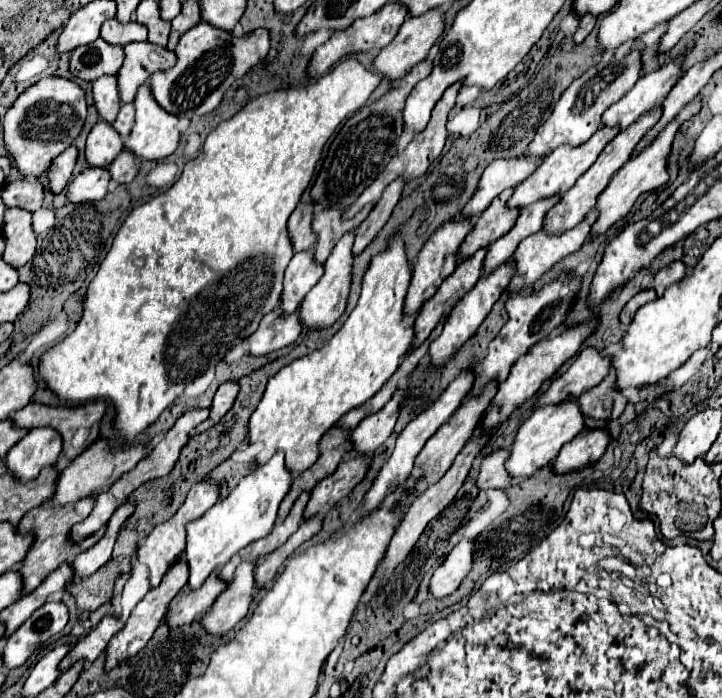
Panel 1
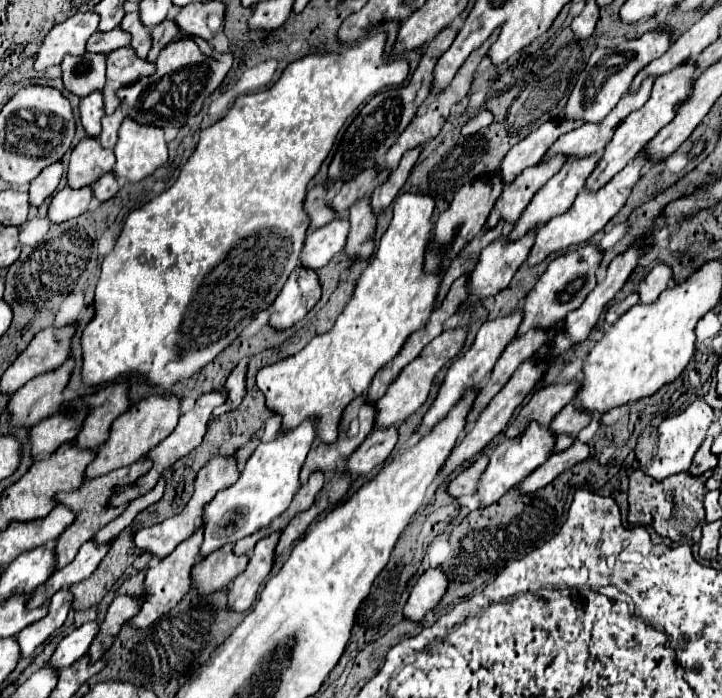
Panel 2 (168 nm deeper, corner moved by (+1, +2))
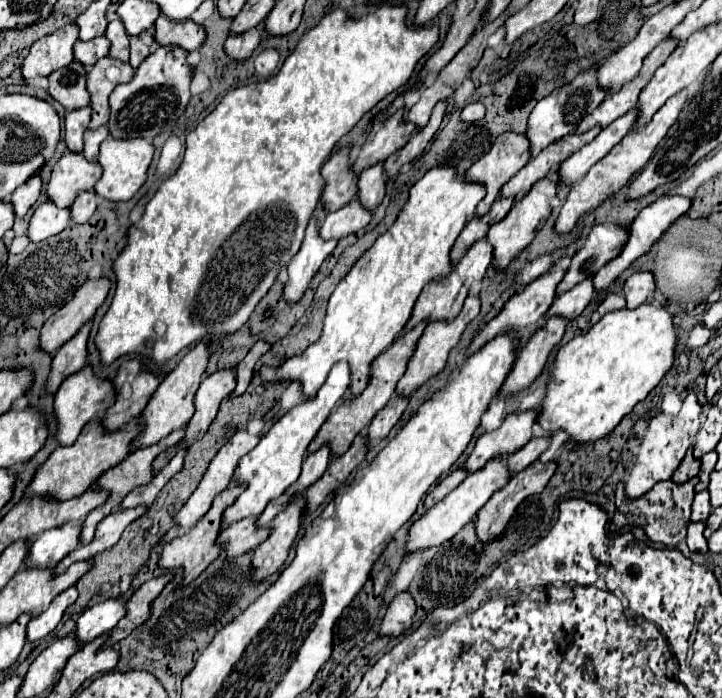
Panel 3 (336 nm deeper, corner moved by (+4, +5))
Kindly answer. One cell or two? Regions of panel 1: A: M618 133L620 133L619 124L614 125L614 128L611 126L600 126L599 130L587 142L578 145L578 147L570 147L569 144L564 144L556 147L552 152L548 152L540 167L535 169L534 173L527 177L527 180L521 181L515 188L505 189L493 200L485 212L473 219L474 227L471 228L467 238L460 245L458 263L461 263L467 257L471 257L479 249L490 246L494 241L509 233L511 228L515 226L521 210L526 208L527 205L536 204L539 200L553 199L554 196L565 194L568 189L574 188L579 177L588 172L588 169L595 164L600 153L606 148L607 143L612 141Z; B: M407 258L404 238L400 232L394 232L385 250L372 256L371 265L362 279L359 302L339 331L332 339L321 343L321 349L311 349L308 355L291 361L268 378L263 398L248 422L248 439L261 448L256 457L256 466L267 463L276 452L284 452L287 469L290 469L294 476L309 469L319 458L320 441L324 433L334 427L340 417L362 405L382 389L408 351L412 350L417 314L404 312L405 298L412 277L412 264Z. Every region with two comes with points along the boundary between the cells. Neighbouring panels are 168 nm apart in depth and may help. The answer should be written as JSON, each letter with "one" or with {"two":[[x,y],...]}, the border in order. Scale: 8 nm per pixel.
{"A":{"two":[[514,188],[506,204],[520,211]]},"B":"one"}

